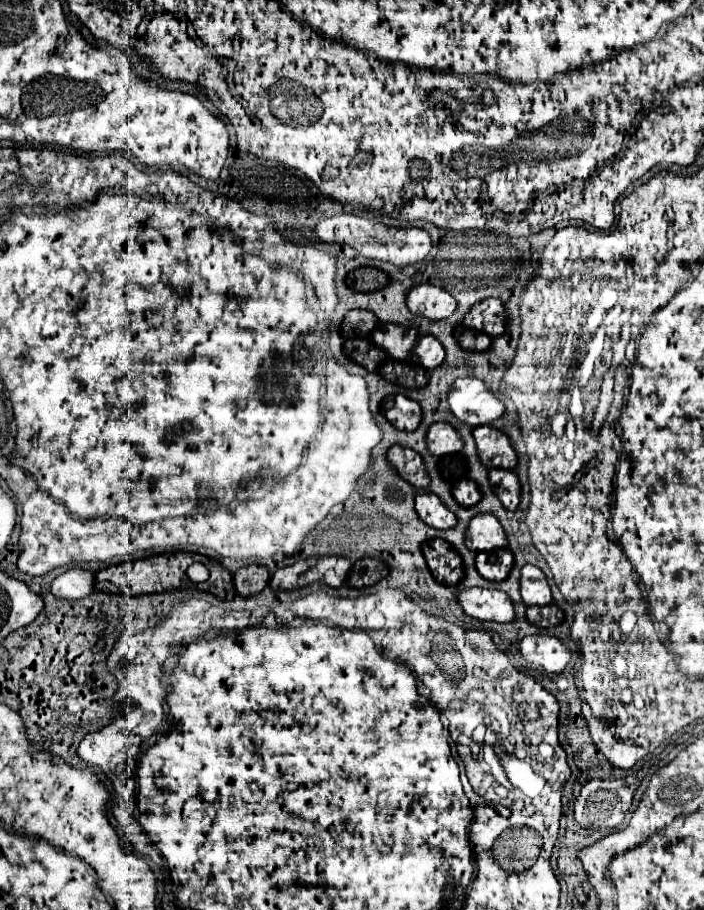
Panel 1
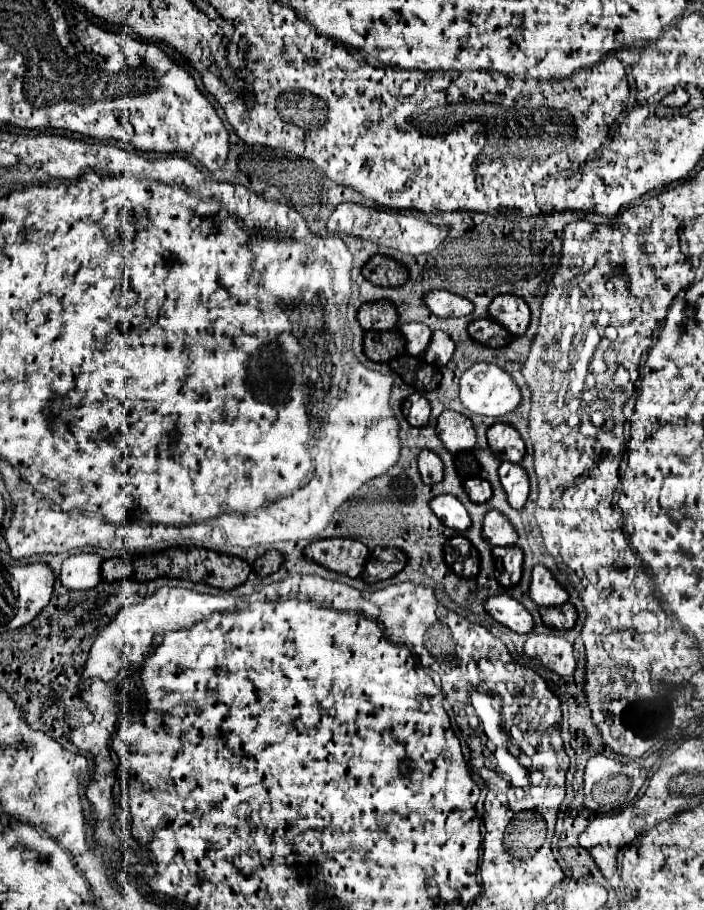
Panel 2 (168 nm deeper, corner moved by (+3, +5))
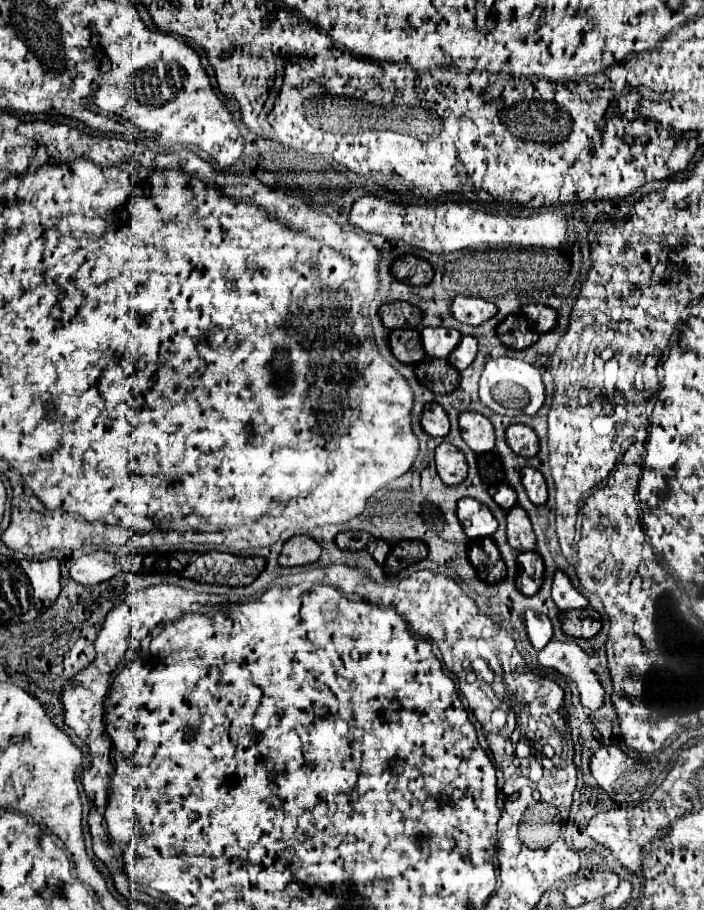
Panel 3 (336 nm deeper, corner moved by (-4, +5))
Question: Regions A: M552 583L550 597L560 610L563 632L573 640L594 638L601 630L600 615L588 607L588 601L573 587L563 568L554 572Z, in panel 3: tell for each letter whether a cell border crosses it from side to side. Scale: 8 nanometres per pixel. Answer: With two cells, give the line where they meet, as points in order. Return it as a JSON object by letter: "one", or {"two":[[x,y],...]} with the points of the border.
{"A":{"two":[[588,607],[574,609],[560,611]]}}

